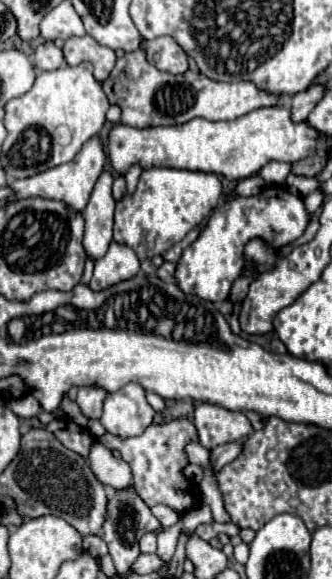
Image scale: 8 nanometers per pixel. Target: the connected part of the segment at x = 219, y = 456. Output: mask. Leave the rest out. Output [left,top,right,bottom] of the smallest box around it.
[211,441,243,471]

